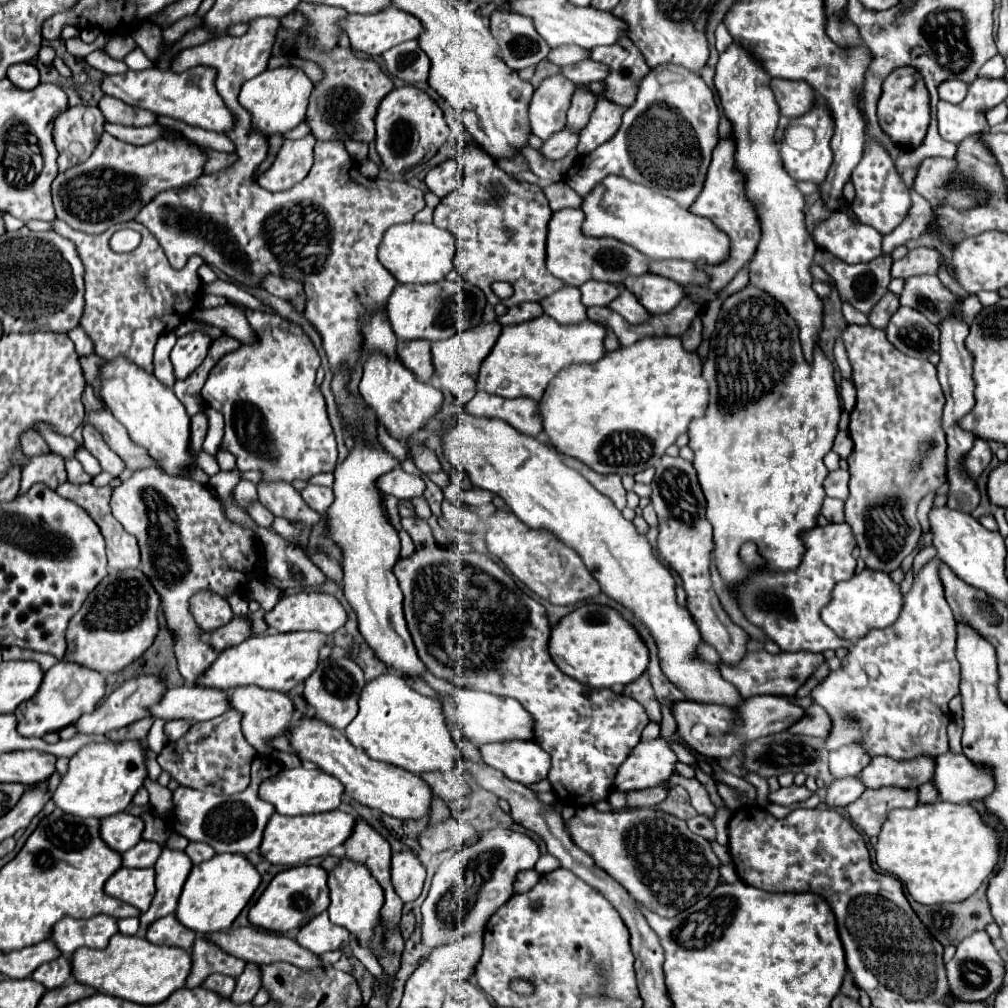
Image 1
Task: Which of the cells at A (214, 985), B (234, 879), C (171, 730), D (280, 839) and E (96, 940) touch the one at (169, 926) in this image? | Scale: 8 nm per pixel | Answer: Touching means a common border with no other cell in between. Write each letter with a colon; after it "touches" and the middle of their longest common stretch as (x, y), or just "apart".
A: apart
B: touches (184, 924)
C: apart
D: apart
E: apart

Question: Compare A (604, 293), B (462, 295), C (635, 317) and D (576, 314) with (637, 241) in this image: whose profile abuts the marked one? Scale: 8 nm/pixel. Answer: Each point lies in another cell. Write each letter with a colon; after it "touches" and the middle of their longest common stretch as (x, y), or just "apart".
A: apart
B: apart
C: apart
D: apart

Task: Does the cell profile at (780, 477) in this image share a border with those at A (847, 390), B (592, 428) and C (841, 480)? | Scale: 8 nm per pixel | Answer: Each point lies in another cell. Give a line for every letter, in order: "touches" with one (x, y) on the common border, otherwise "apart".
A: touches (840, 398)
B: touches (709, 397)
C: touches (823, 483)

